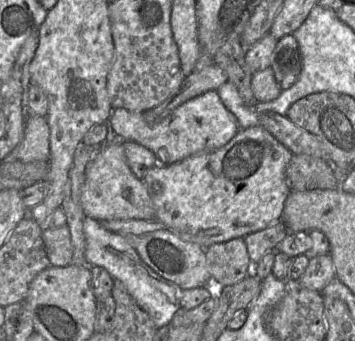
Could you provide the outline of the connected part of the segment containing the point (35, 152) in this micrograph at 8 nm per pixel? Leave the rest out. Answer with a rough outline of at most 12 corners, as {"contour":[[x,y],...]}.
{"contour":[[29,115],[17,148],[22,162],[50,159],[45,117]]}

